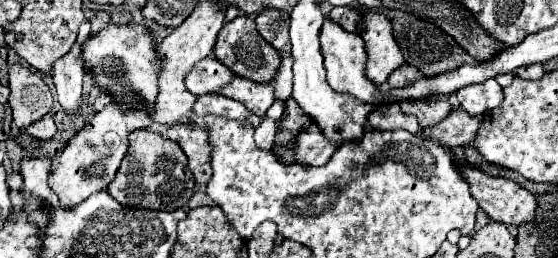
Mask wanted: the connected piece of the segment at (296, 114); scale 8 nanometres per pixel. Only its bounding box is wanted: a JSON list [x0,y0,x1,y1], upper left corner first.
[276,99,312,145]

